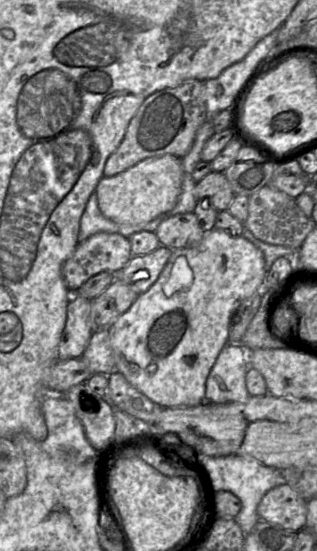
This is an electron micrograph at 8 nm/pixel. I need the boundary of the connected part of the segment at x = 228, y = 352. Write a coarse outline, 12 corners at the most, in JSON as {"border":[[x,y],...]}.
{"border":[[228,343],[205,383],[205,401],[246,402],[248,352]]}

